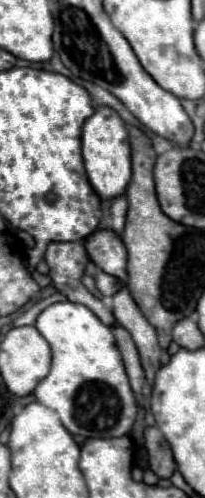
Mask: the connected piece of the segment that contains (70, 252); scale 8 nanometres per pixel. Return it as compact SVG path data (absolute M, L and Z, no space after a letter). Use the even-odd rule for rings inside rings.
M51 243L45 251L45 261L51 269L49 277L57 291L65 293L69 301L89 307L107 327L115 325L113 313L107 311L103 301L91 295L81 283L87 265L87 253L83 243Z

